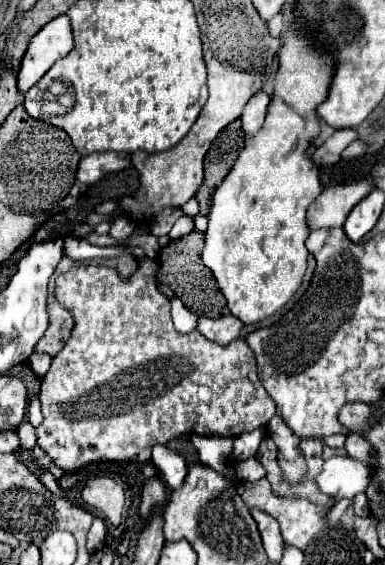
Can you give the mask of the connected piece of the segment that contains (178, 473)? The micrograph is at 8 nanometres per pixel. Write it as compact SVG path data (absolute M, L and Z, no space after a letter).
M154 446L152 448L152 462L162 474L162 480L170 490L178 490L184 484L184 478L188 474L186 462L178 452L168 450L166 446Z

